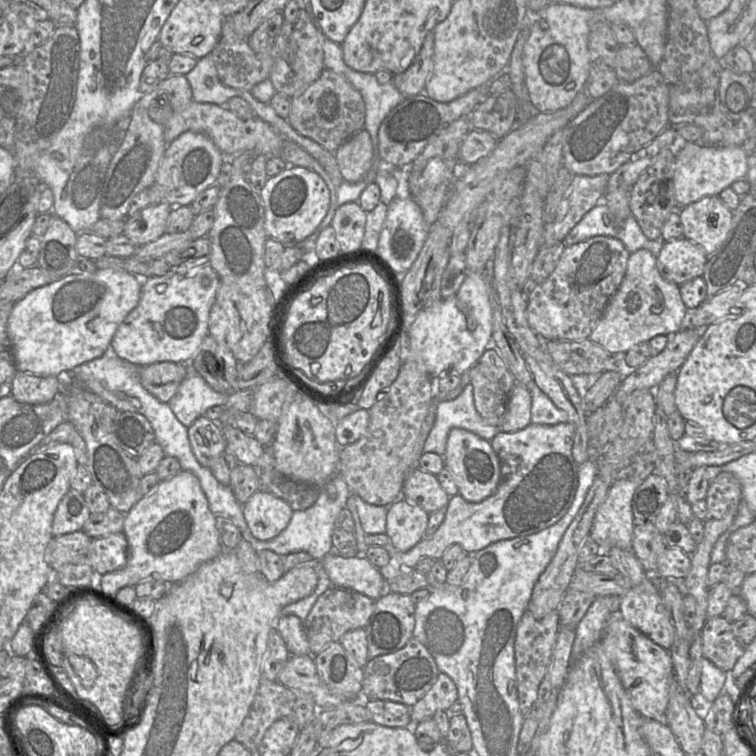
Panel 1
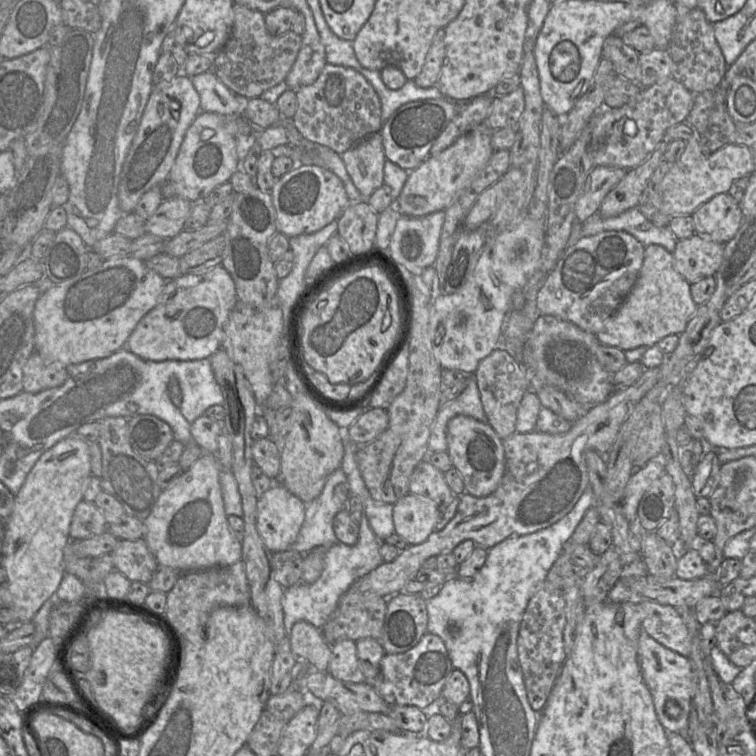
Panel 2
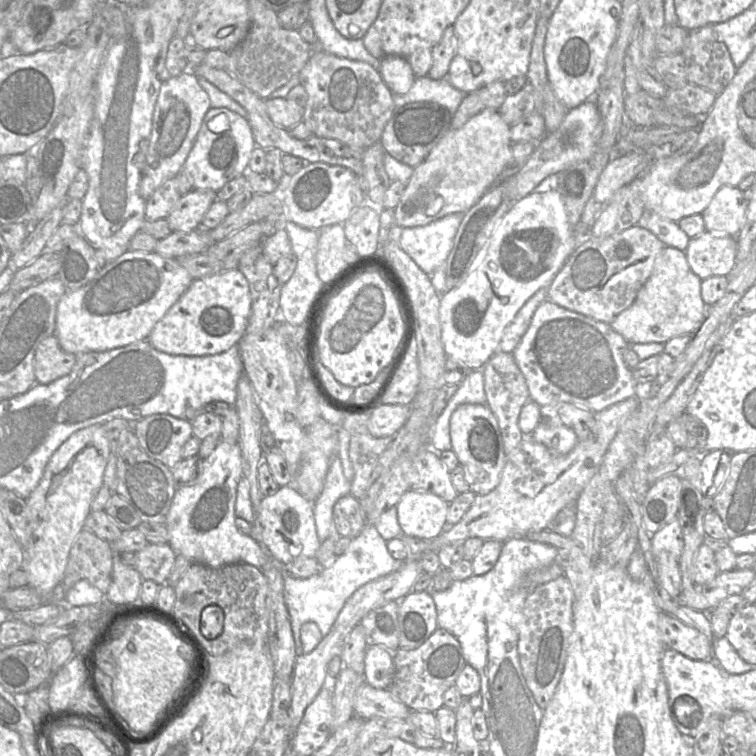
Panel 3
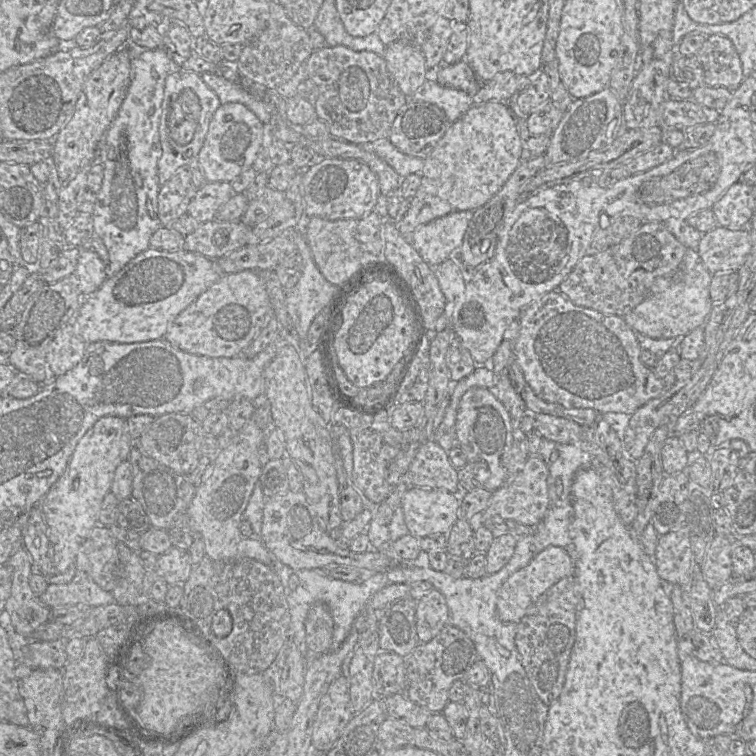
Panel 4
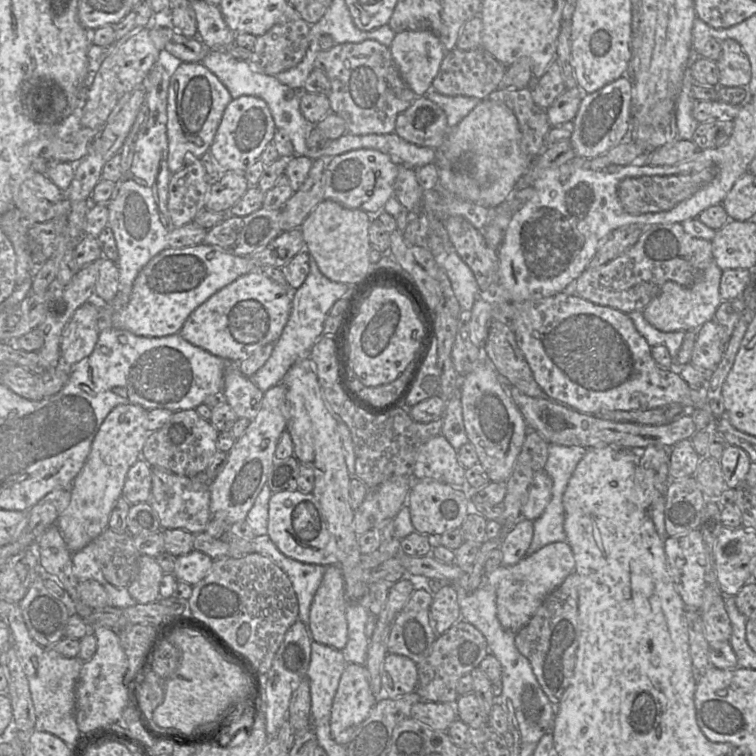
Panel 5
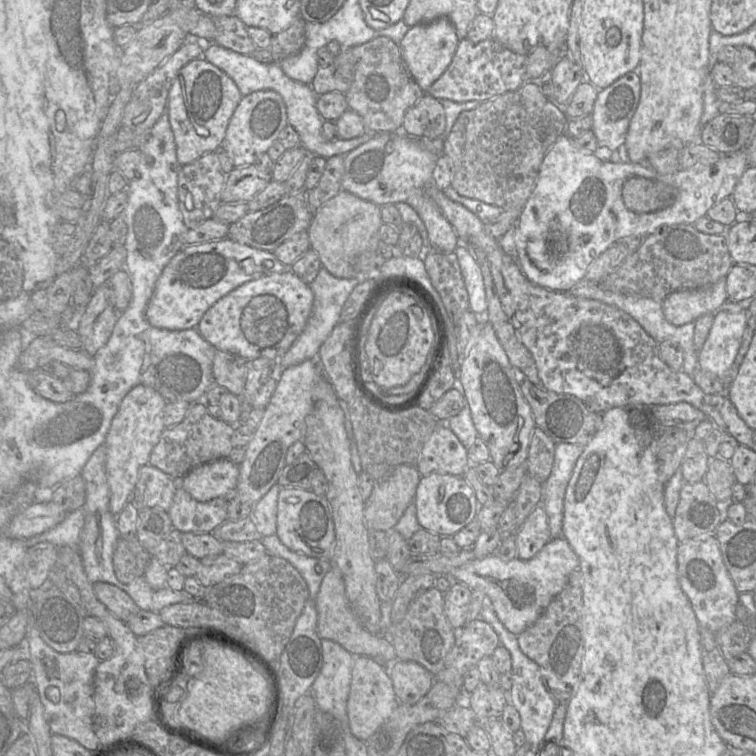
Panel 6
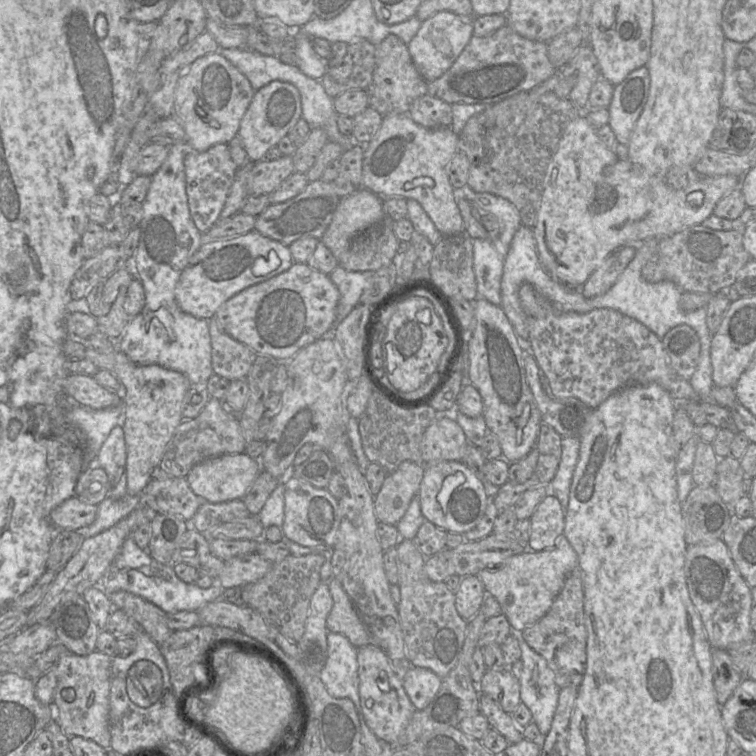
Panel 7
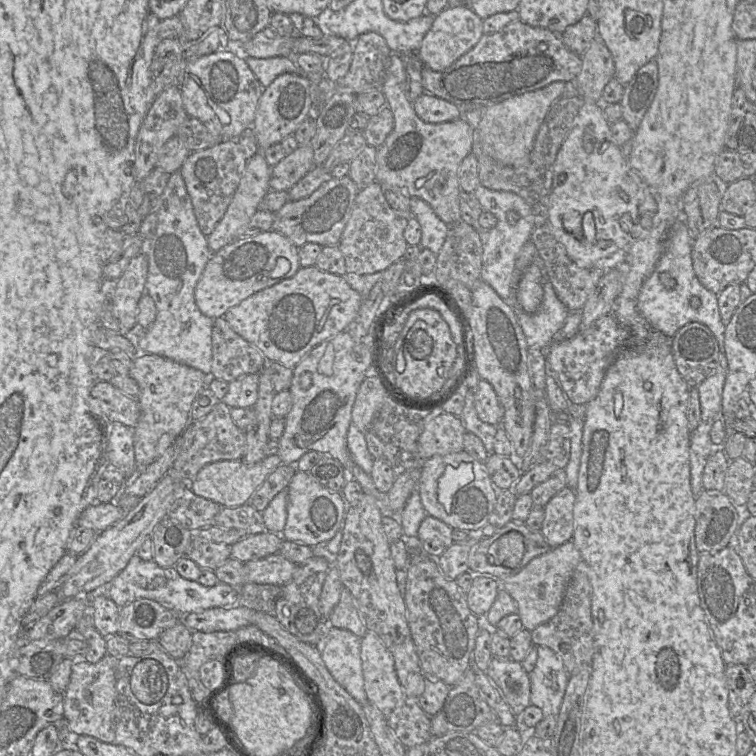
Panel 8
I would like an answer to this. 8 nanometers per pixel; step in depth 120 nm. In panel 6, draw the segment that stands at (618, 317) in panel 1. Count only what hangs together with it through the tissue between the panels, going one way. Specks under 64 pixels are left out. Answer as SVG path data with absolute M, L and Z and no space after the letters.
M726 279L696 290L681 290L669 294L662 301L665 319L675 326L696 321L702 315L714 314L728 300Z

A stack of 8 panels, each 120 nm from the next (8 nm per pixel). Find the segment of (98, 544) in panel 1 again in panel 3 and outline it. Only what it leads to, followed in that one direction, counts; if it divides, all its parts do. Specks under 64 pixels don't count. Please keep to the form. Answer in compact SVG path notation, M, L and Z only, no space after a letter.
M148 543L136 552L133 567L140 573L143 580L153 580L159 585L164 585L167 583L176 556L177 553L169 544Z

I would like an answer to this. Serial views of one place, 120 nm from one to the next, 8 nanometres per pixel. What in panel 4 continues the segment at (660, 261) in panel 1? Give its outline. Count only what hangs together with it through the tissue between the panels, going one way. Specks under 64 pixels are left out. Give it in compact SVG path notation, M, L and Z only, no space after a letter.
M717 226L702 234L696 251L707 270L714 275L737 272L745 263L751 247L747 228L732 230Z

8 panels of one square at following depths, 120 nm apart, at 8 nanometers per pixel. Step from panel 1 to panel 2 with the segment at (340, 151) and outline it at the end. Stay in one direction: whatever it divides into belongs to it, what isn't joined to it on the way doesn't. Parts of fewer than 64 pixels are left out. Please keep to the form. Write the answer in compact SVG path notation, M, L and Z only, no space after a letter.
M380 132L370 135L340 156L363 198L370 197L384 184L383 169L386 158Z

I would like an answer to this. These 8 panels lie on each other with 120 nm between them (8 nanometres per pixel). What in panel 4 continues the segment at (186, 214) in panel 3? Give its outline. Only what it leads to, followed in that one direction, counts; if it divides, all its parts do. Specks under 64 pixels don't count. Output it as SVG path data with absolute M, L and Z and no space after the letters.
M207 182L191 199L187 214L200 223L211 221L219 208L234 195L229 182Z

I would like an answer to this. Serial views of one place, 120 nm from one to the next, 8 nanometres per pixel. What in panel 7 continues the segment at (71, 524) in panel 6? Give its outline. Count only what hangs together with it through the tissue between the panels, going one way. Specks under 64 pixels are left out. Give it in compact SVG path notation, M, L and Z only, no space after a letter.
M128 495L120 499L107 497L97 505L97 514L94 522L86 527L76 530L84 539L96 536L127 517L142 503L140 495Z

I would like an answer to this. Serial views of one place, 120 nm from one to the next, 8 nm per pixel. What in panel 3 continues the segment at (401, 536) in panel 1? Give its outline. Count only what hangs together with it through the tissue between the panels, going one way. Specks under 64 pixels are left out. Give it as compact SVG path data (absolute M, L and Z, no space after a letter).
M410 489L396 507L404 535L433 540L448 527L446 515L449 503L430 492Z

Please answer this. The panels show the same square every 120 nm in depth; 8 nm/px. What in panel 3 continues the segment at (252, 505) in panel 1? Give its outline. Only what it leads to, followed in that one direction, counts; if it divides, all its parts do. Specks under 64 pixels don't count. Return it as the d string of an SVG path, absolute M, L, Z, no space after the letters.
M293 485L281 486L275 494L263 497L258 518L262 527L262 546L275 561L286 565L298 556L315 558L322 542L316 532L313 502L303 497Z

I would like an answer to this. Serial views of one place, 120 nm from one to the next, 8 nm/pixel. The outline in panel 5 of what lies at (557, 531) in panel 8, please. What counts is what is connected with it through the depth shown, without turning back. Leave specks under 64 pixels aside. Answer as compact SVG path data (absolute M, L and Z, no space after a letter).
M521 519L508 532L499 548L502 552L502 565L515 565L526 556L532 537L533 521Z

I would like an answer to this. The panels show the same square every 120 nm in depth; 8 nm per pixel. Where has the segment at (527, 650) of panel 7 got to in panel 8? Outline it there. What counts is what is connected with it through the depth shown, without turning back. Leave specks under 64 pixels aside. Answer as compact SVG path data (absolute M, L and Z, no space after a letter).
M537 646L538 658L534 669L529 673L530 702L539 707L544 716L557 716L570 678L561 658L547 646Z

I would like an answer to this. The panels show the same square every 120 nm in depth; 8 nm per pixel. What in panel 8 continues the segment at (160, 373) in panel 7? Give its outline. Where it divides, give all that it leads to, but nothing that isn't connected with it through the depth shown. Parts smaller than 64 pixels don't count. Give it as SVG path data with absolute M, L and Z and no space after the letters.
M141 353L134 359L129 377L138 384L139 395L136 399L141 411L133 428L135 464L136 467L146 466L158 459L190 423L192 402L207 387L210 376L162 356Z

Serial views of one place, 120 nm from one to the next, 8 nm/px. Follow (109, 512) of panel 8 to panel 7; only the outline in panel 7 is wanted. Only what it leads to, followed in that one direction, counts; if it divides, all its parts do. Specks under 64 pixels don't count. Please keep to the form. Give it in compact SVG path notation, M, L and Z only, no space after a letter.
M76 497L69 498L50 513L50 521L57 530L76 531L91 525L96 519L97 506Z

